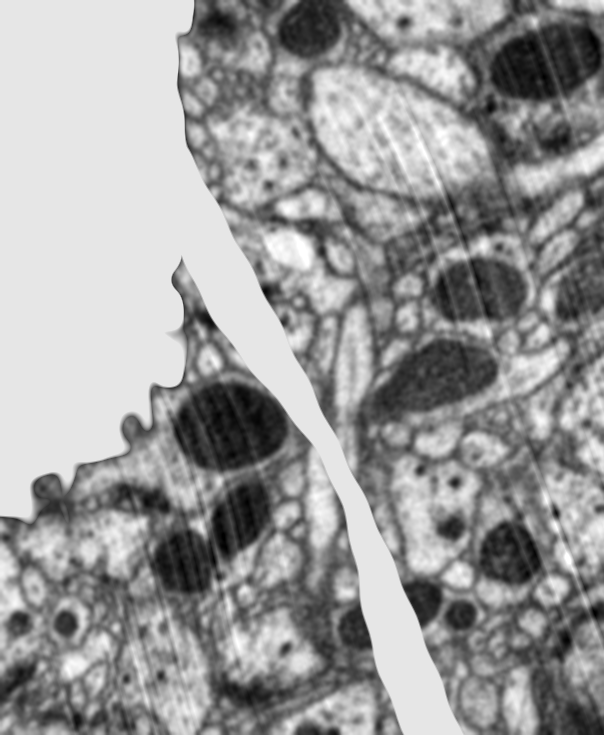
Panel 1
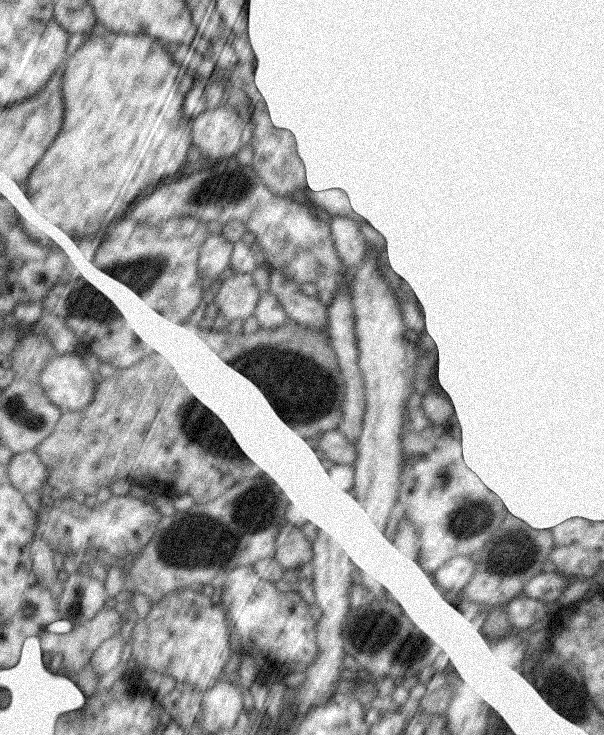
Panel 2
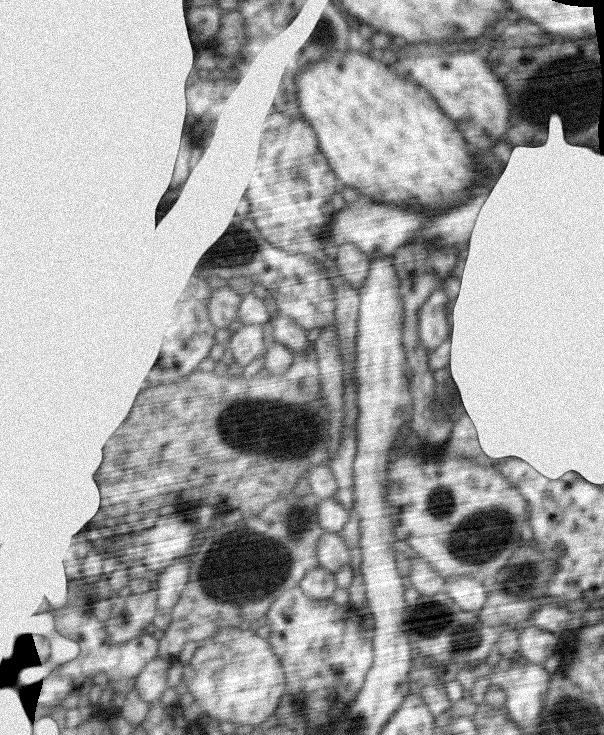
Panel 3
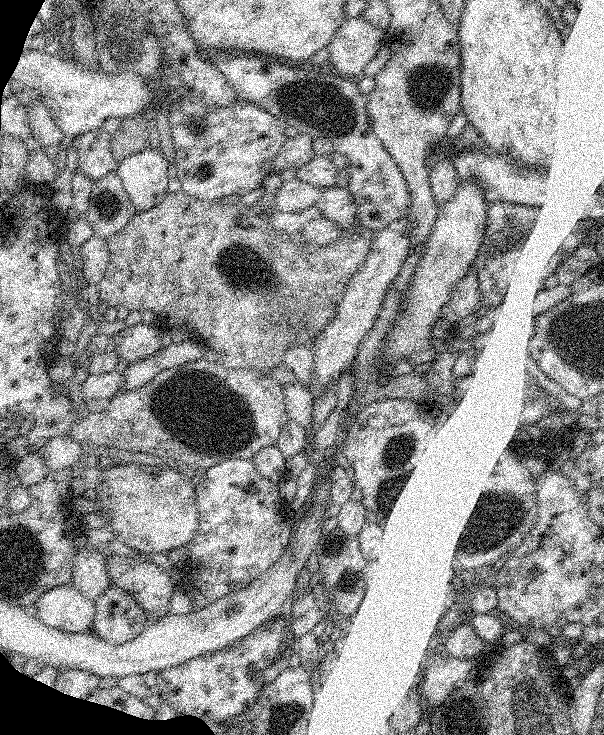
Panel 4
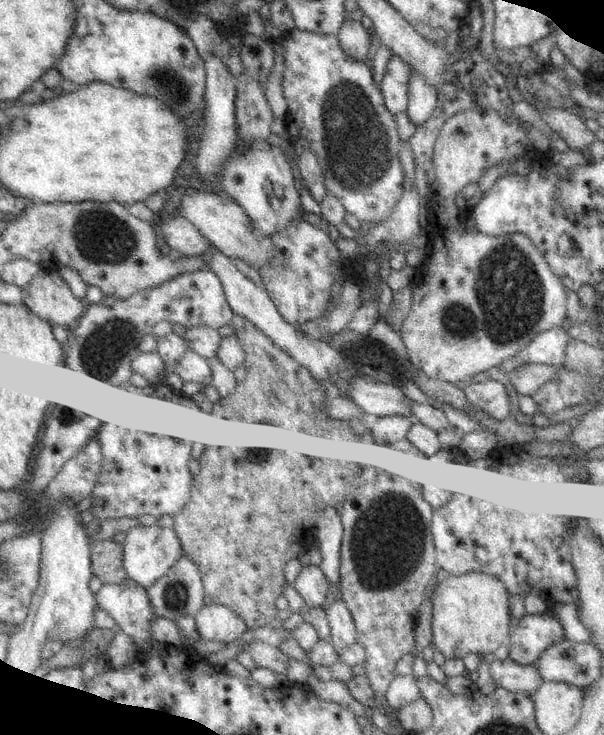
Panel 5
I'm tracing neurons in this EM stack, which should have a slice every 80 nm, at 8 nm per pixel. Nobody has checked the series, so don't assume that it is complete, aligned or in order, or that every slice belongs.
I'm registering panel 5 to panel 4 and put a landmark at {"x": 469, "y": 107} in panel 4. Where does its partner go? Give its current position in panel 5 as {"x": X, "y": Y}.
{"x": 132, "y": 198}

